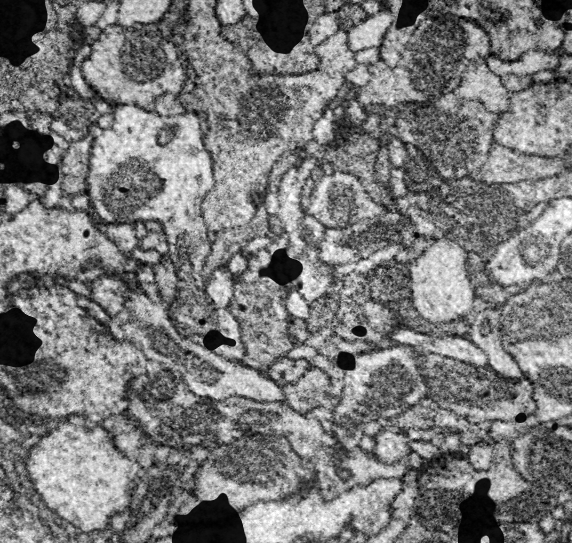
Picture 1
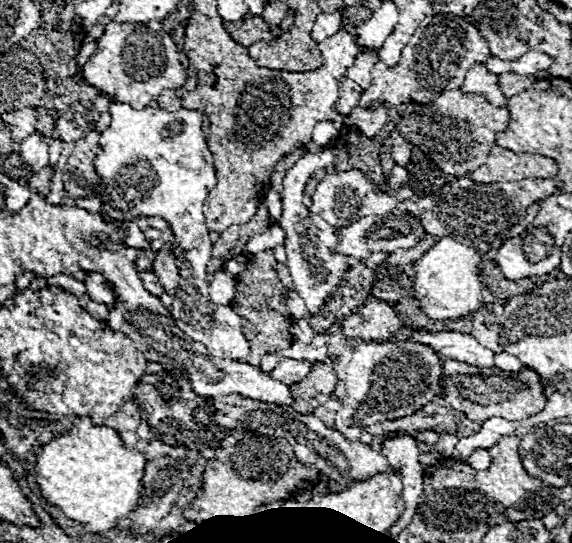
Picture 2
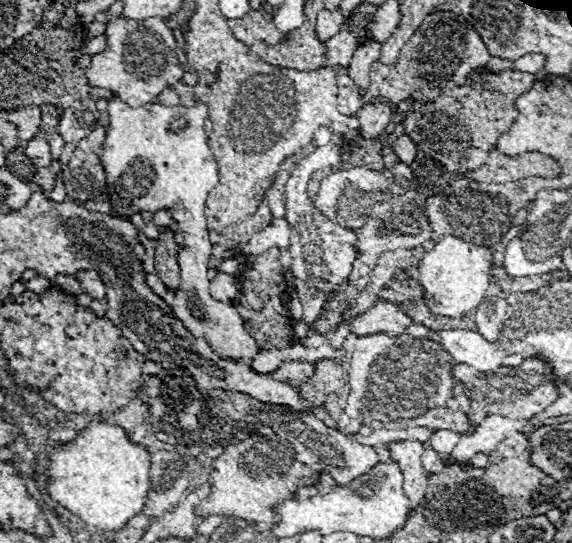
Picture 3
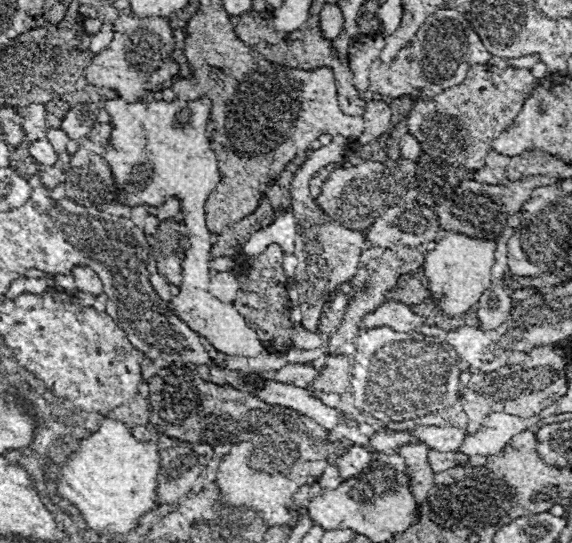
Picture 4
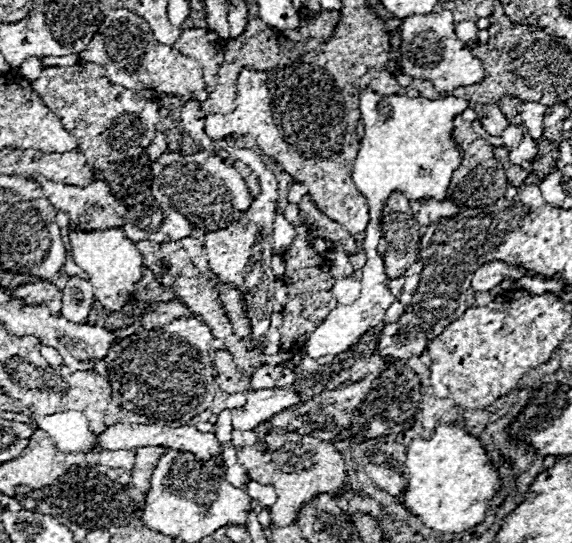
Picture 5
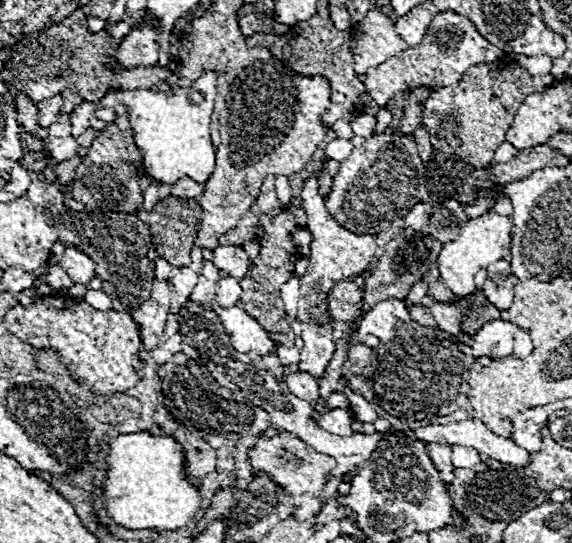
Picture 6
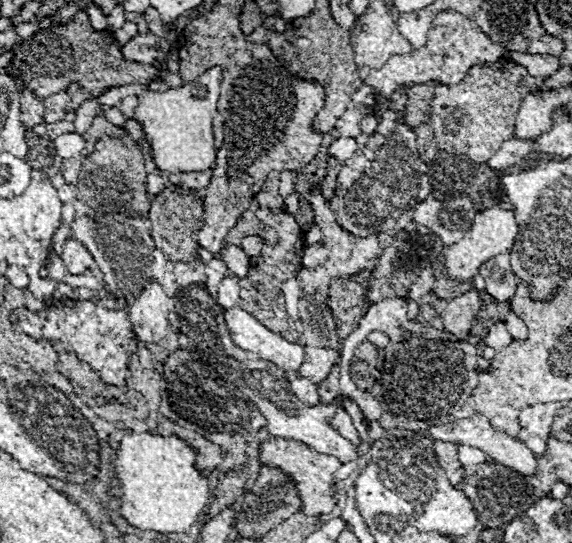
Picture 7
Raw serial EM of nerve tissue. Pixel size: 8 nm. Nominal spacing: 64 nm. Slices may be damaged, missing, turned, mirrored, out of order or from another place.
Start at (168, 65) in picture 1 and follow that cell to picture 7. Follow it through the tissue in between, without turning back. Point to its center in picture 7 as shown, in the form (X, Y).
(142, 49)

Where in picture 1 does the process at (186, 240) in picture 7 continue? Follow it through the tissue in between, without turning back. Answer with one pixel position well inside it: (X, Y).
(166, 274)

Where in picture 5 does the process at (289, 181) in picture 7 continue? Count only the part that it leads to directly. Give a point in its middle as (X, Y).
(297, 191)

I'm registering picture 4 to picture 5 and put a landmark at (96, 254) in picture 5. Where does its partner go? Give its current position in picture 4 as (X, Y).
(475, 254)

